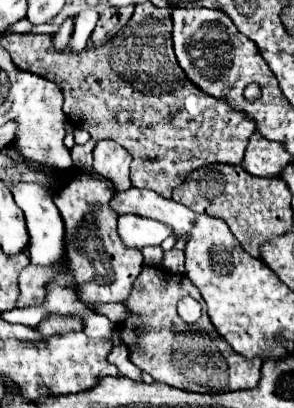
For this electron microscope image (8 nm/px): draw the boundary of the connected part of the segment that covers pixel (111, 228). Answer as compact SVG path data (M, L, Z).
M82 172L60 194L54 196L54 204L64 218L64 246L68 250L68 268L76 274L76 290L80 290L80 302L86 306L98 306L104 302L124 302L132 290L134 280L142 270L142 252L132 250L120 242L116 222L118 214L110 208L114 196L112 182L96 172Z

